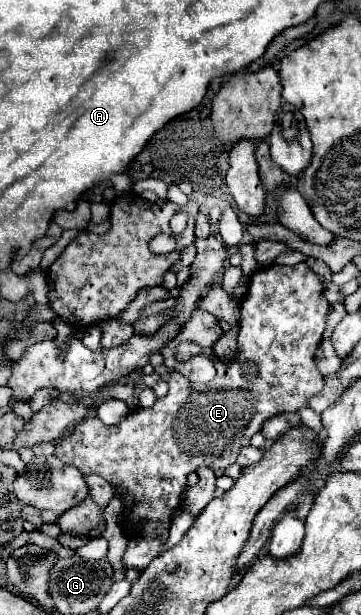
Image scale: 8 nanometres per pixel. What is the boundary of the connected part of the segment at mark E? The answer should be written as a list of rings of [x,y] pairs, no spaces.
[[[299,262],[295,266],[279,266],[279,264],[273,264],[267,268],[261,268],[255,270],[251,276],[251,282],[249,282],[249,290],[247,290],[247,296],[241,300],[241,328],[239,328],[239,338],[237,338],[237,358],[231,360],[231,362],[221,362],[213,356],[213,362],[215,362],[215,368],[217,368],[217,376],[215,380],[207,382],[207,384],[191,384],[185,376],[181,376],[179,372],[173,372],[169,376],[169,392],[165,398],[157,398],[157,402],[151,406],[151,408],[139,408],[137,412],[129,412],[121,422],[119,426],[107,426],[103,424],[99,418],[85,418],[81,420],[73,432],[69,432],[67,436],[61,438],[59,442],[59,452],[57,452],[57,458],[65,464],[73,464],[75,468],[79,468],[81,472],[95,472],[99,474],[101,478],[105,478],[113,488],[115,488],[115,496],[121,498],[123,502],[123,516],[125,520],[129,522],[139,522],[141,530],[137,532],[137,536],[141,538],[147,538],[147,540],[155,540],[159,538],[161,542],[165,542],[169,538],[169,528],[171,528],[171,520],[177,512],[177,508],[181,506],[183,502],[183,494],[187,492],[187,474],[189,472],[195,472],[195,468],[201,468],[203,464],[207,464],[207,468],[213,468],[213,470],[219,470],[219,468],[227,468],[231,464],[235,464],[235,458],[239,454],[239,450],[243,446],[249,444],[251,436],[255,432],[261,430],[263,422],[271,416],[277,416],[277,414],[283,414],[283,412],[295,412],[297,408],[301,406],[307,406],[307,400],[309,396],[317,394],[321,388],[323,388],[323,376],[321,372],[317,370],[317,364],[315,364],[315,352],[319,348],[319,342],[321,342],[321,336],[323,336],[323,330],[325,330],[325,320],[327,320],[327,312],[329,312],[329,302],[325,300],[323,296],[323,282],[319,280],[319,276],[307,266],[307,262]]]

